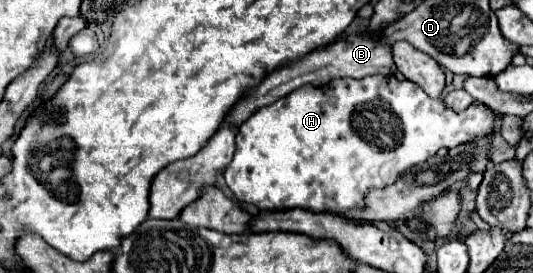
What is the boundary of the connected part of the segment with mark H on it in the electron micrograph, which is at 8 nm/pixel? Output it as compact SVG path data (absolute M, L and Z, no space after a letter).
M366 76L362 80L340 78L328 86L302 86L286 98L264 106L252 114L238 130L236 154L224 172L228 188L240 202L258 206L260 210L304 208L312 212L334 212L362 208L366 190L386 186L406 168L414 168L432 158L440 148L456 148L476 142L494 130L496 116L474 102L462 112L450 110L446 102L430 98L418 84L396 80L394 76Z

